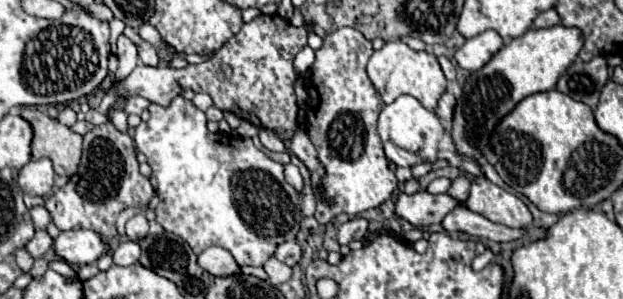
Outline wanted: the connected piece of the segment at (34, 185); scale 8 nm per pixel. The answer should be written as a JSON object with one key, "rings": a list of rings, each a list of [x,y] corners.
{"rings":[[[42,157],[38,161],[30,161],[18,173],[18,185],[28,195],[48,195],[54,185],[54,169],[50,159]]]}

